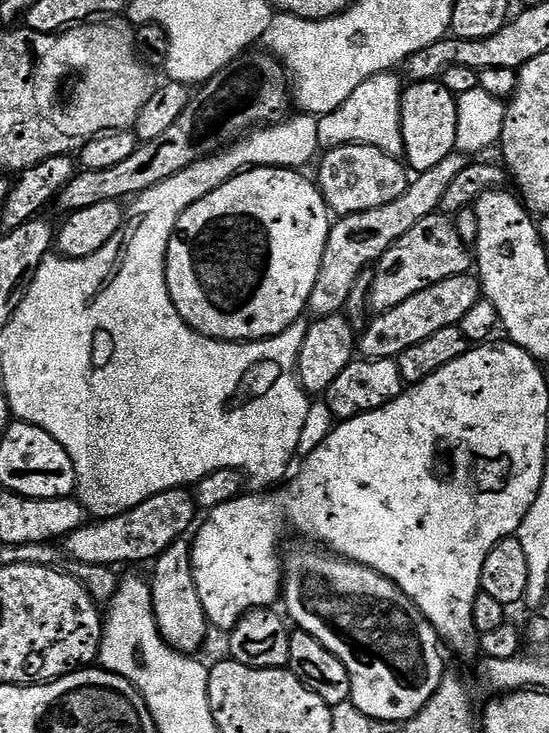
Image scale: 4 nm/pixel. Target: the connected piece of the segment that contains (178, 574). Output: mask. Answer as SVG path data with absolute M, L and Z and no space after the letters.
M174 543L157 556L160 557L156 560L156 569L150 575L156 625L162 638L172 649L183 652L185 656L196 656L199 648L208 640L210 625L208 615L202 610L202 598L198 598L198 586L194 586L191 543Z

